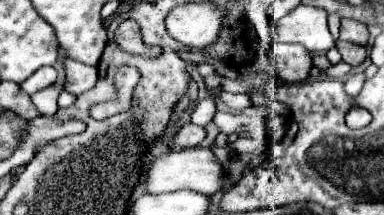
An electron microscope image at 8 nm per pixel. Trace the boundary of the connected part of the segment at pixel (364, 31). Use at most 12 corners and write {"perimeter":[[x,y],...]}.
{"perimeter":[[342,18],[340,40],[366,46],[366,24]]}

